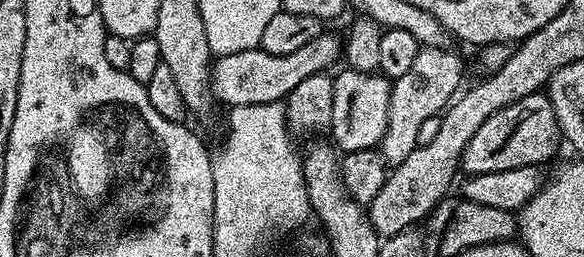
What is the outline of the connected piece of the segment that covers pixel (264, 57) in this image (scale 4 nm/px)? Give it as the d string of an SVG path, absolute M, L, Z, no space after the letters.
M323 31L311 43L303 43L303 47L295 47L290 53L268 53L261 48L251 51L235 51L235 55L217 57L211 66L213 95L225 107L238 105L247 107L251 103L284 102L307 75L319 75L332 70L336 61L343 57L343 41L340 36Z

